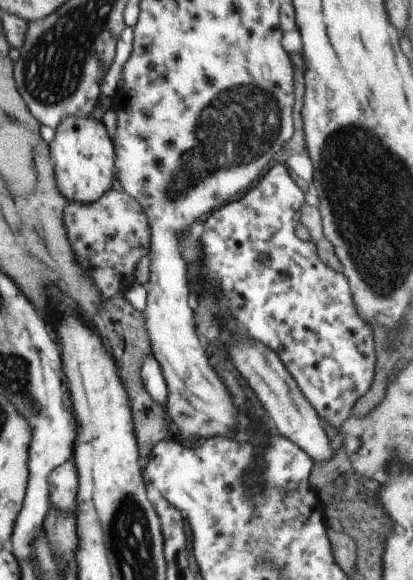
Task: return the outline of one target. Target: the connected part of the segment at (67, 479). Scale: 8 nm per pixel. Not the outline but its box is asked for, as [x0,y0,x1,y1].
[49,461,79,513]

